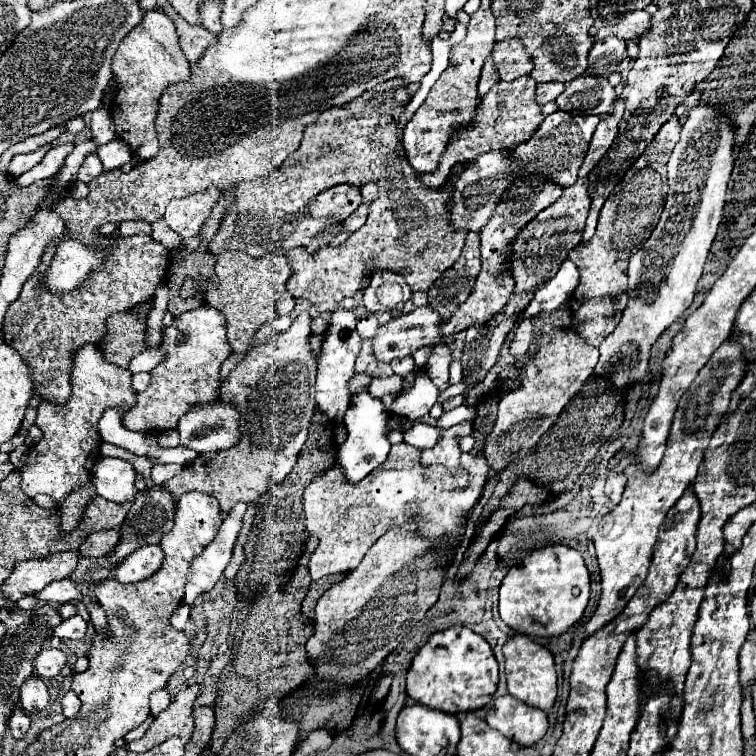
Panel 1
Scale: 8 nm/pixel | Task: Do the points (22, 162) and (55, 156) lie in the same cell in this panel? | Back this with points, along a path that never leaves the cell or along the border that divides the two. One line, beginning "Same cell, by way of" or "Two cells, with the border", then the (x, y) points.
Two cells, with the border (15, 177), (21, 176), (24, 172), (37, 166), (44, 159), (46, 153), (53, 148)

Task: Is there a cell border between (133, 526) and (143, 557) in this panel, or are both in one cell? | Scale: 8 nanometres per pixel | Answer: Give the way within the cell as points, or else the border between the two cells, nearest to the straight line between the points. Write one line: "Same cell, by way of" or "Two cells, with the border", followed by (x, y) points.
Two cells, with the border (117, 563), (120, 563), (126, 556), (129, 556), (142, 546), (159, 544)

